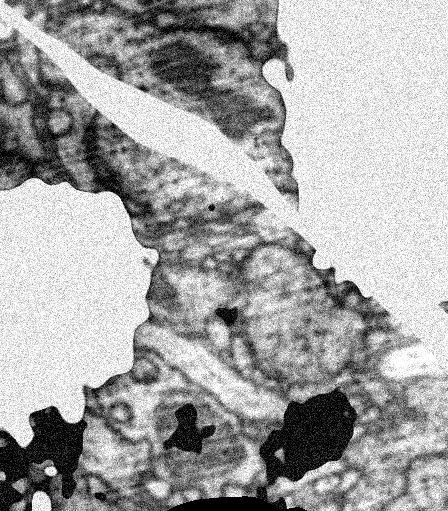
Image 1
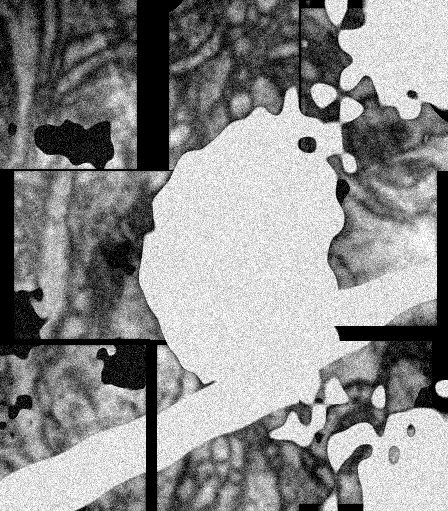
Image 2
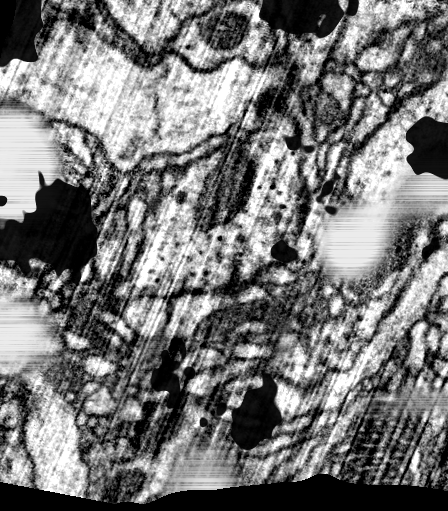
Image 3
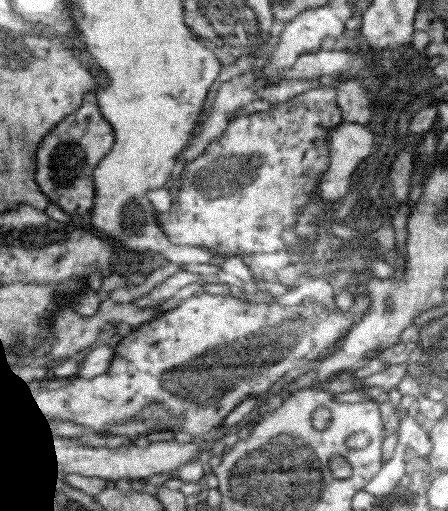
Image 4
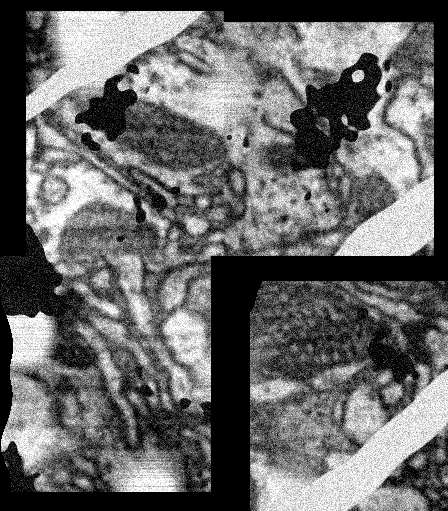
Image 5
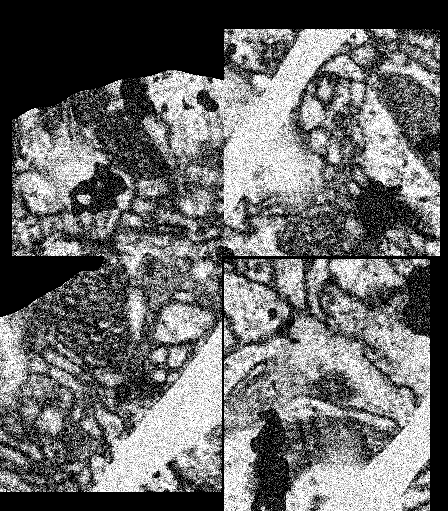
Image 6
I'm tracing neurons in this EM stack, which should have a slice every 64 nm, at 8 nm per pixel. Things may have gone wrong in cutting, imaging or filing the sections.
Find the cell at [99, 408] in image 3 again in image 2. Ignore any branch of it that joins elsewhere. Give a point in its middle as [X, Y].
[266, 0]

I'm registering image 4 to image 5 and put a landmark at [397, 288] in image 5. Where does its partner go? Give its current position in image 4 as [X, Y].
[407, 311]

